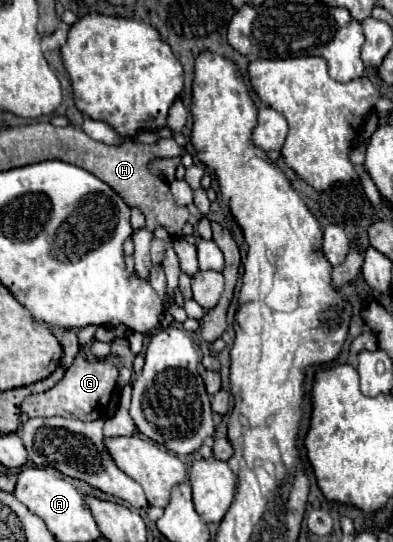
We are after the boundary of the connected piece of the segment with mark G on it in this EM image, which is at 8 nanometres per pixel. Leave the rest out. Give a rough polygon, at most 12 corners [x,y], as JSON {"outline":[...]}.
{"outline":[[76,356],[64,378],[22,412],[102,418],[118,380],[112,360]]}

